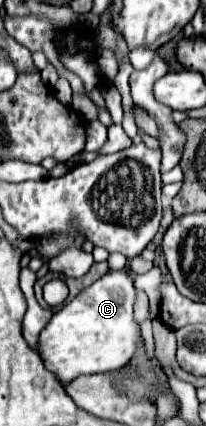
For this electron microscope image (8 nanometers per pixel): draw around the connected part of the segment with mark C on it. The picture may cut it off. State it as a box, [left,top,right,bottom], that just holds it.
[39,270,141,384]

